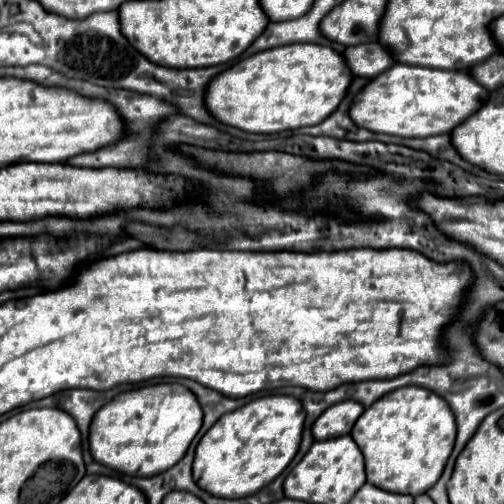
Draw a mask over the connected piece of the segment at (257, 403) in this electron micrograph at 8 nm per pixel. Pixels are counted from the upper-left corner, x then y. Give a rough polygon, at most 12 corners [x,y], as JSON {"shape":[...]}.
{"shape":[[269,394],[223,414],[193,480],[221,498],[271,484],[295,458],[305,410]]}

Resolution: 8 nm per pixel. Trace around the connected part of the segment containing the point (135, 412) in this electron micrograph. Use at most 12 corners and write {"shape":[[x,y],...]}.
{"shape":[[181,384],[117,394],[91,422],[97,462],[173,468],[203,424]]}

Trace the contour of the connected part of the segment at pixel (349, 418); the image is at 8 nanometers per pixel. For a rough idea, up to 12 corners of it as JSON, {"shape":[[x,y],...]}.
{"shape":[[355,400],[329,406],[313,424],[315,440],[349,434],[365,408]]}

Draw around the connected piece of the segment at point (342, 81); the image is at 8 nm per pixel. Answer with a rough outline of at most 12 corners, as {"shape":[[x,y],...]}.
{"shape":[[287,44],[209,84],[209,112],[273,134],[315,126],[355,76],[331,46]]}

